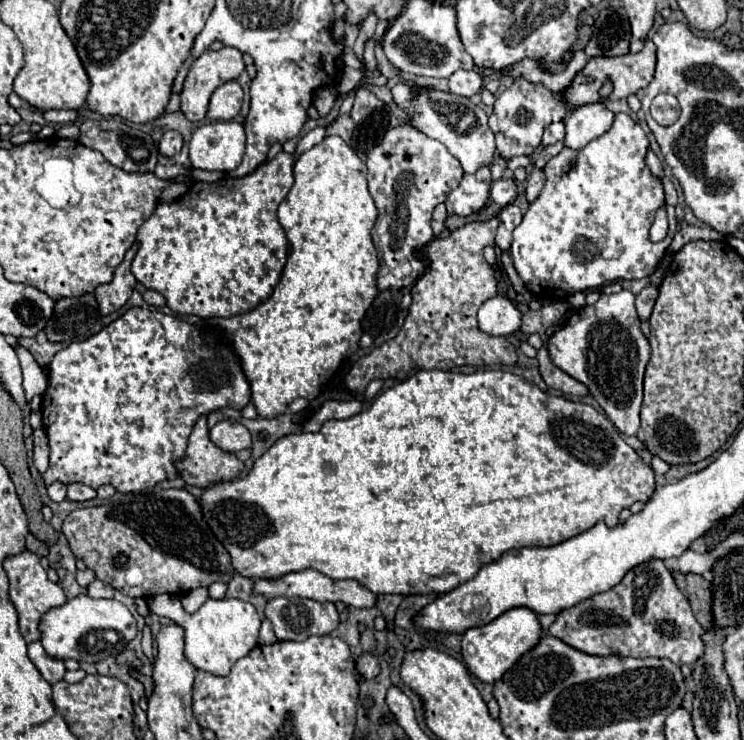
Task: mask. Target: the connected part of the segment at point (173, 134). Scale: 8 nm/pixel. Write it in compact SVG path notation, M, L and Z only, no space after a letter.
M165 131L165 135L159 141L159 153L163 157L173 157L175 153L181 151L183 145L183 137L179 131Z

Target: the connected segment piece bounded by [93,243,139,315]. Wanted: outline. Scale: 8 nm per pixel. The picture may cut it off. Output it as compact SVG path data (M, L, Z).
M135 243L135 245L125 253L125 259L123 259L121 265L117 267L117 271L115 271L115 275L113 275L113 281L111 281L109 285L99 285L99 287L95 289L93 295L95 295L97 303L99 303L101 315L109 315L109 313L113 313L113 311L119 311L119 309L127 303L127 299L131 297L131 291L133 291L137 279L133 277L133 273L131 273L129 267L131 267L131 261L133 261L137 249L139 249L139 243Z

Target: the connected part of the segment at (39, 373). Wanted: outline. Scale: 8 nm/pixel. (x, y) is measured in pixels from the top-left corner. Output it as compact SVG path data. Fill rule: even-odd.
M15 345L15 351L17 351L17 357L21 361L23 387L25 387L25 395L27 395L27 403L29 403L33 395L43 395L45 393L45 389L47 389L47 375L43 373L43 369L37 365L33 355L25 347Z

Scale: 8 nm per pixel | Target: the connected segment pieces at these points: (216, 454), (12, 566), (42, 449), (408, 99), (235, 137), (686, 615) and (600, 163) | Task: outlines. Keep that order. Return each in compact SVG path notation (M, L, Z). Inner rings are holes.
M205 415L197 419L189 437L187 455L177 459L175 467L185 483L201 489L219 479L233 479L243 471L243 463L233 453L227 453L211 443Z
M23 549L17 555L5 557L5 571L7 571L7 577L9 577L9 599L15 605L17 615L19 615L19 631L21 631L21 635L27 643L33 643L41 635L39 629L37 629L39 627L39 617L43 613L47 613L49 609L63 605L67 601L67 597L57 583L51 583L47 579L47 573L41 567L39 557L35 553L31 553L29 549Z
M37 429L35 433L35 467L39 473L47 471L49 465L49 445L47 445L47 435L43 429Z
M397 83L395 87L391 87L391 95L395 105L407 113L409 123L429 139L441 141L449 149L449 153L461 161L465 173L475 173L481 165L489 165L493 161L495 137L487 125L487 115L479 105L473 105L467 97L431 87L411 87L407 83Z
M217 121L199 127L189 143L191 167L233 171L245 153L245 131L237 121Z
M661 559L633 567L613 589L563 609L547 633L573 649L601 657L611 653L619 657L659 657L683 665L695 663L705 651L701 639L705 629L693 617L689 601Z
M617 113L611 129L587 143L583 149L563 149L545 165L545 187L541 195L529 205L523 221L513 231L511 243L511 259L525 287L537 299L567 299L577 291L601 289L603 285L619 279L643 279L649 277L665 249L669 247L675 235L675 209L665 205L663 185L649 167L645 165L645 153L649 147L649 139L639 123L633 121L627 113ZM665 207L669 219L667 239L653 243L649 239L649 227L653 223L655 211Z

